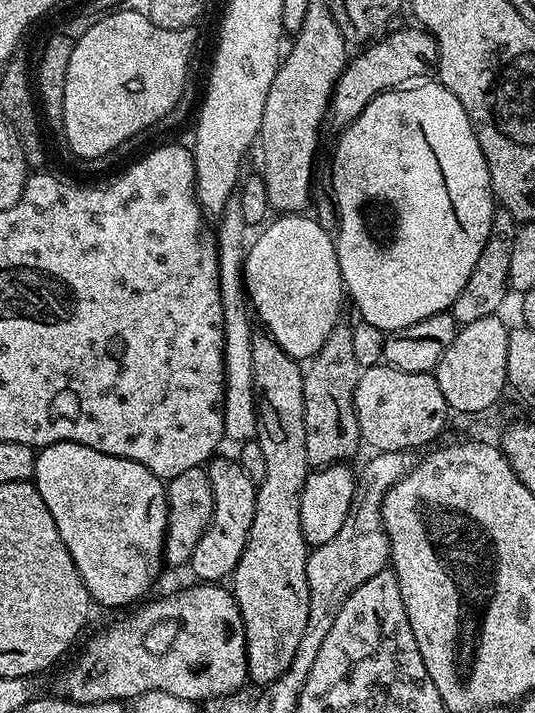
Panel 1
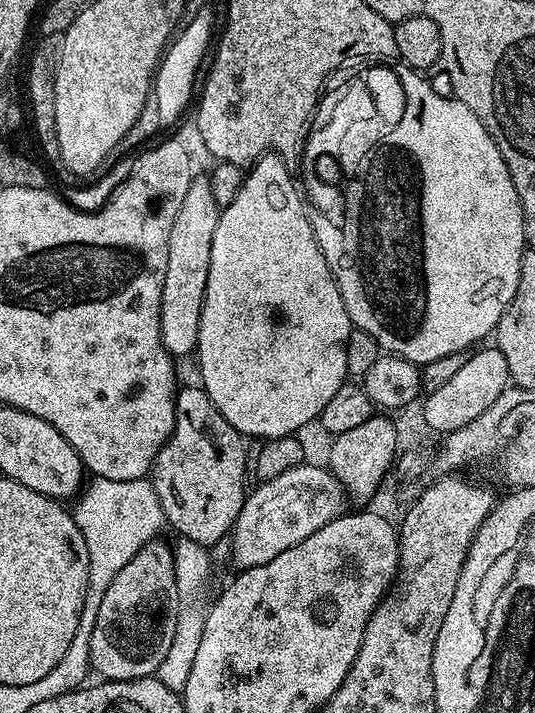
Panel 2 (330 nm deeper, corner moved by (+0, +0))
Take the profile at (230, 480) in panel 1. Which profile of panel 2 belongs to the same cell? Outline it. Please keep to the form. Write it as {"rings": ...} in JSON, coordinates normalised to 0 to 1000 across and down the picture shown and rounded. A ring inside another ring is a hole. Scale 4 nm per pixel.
{"rings":[[[364,543],[331,548],[325,603],[295,631],[280,672],[318,741],[346,757],[398,766],[441,736],[456,708],[456,661],[465,661],[467,640],[456,635],[452,607],[415,586],[379,543]]]}

